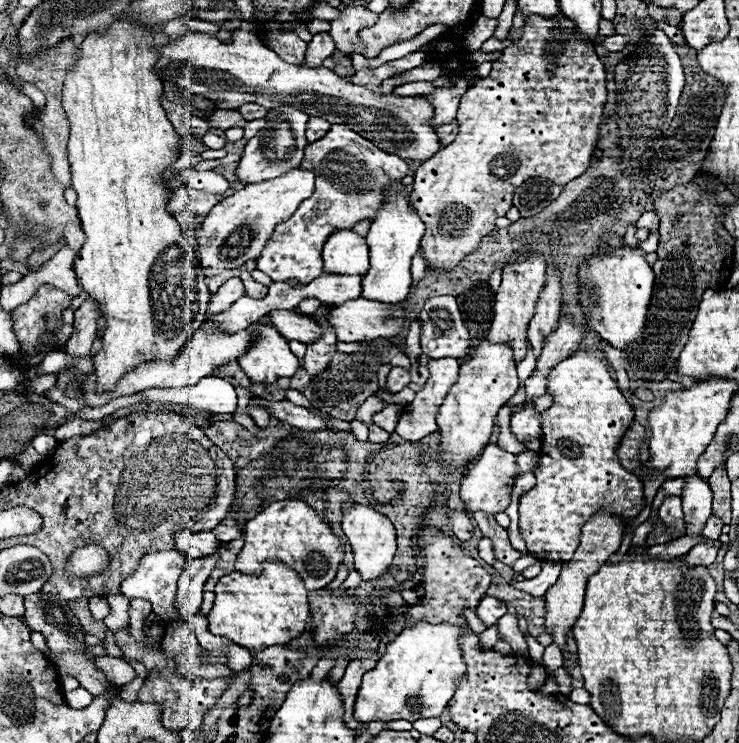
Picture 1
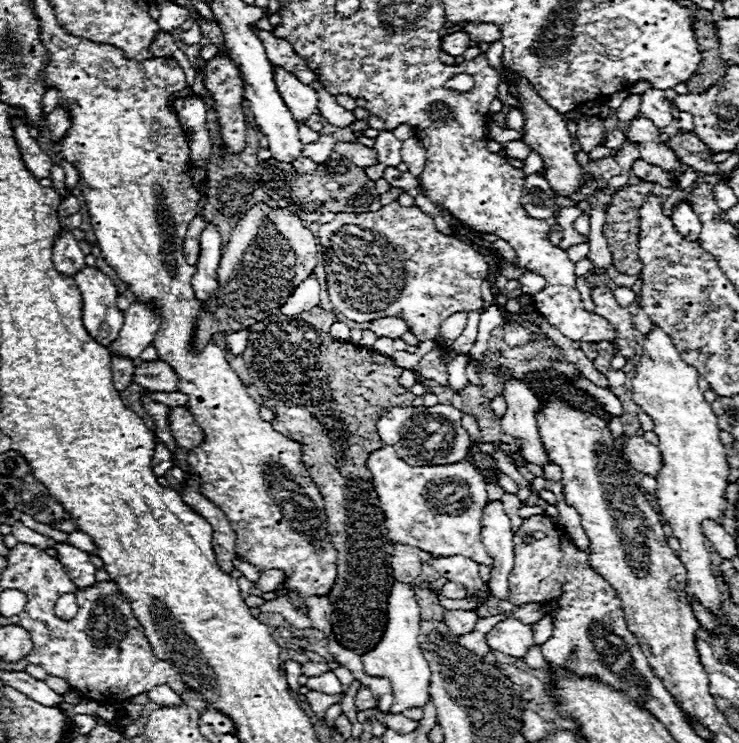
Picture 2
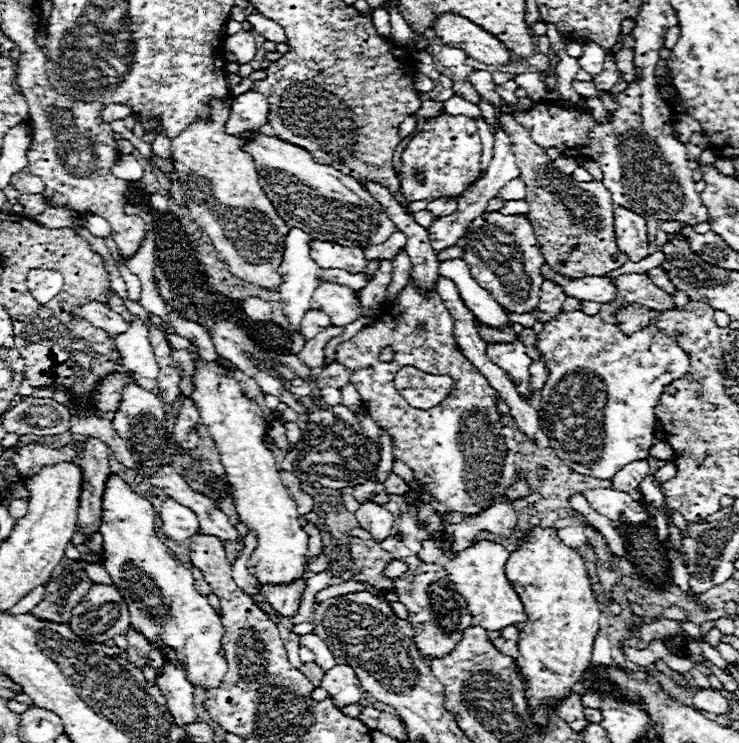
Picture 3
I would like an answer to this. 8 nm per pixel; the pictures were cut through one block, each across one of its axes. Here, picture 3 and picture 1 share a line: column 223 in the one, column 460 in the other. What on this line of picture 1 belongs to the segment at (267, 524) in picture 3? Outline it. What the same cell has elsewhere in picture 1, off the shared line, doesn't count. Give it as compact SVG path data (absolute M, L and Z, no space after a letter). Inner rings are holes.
M482 338L474 348L474 354L460 366L458 382L450 388L446 400L438 410L440 448L446 464L462 466L482 454L492 434L498 410L516 394L518 374L514 354L508 344L490 344Z

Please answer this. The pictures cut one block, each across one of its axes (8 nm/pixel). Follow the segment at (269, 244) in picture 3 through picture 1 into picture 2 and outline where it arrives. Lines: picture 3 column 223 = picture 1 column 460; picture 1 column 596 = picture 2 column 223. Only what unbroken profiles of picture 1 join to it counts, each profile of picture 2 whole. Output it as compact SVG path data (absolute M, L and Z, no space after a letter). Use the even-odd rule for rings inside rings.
M216 56L212 60L206 62L206 80L204 80L204 86L208 88L210 96L214 98L214 108L216 108L216 116L218 116L218 122L222 126L222 140L226 144L226 150L228 152L240 152L244 150L244 144L246 144L246 122L244 122L244 112L242 112L242 80L240 80L240 74L234 66L234 62L226 56Z

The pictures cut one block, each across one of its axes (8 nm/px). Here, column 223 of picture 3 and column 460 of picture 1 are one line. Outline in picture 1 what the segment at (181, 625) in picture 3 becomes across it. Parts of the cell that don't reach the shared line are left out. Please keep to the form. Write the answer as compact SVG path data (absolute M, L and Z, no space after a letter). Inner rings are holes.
M416 622L404 628L388 646L378 664L368 670L362 678L356 704L354 720L408 720L416 722L420 718L438 718L456 690L456 680L466 674L466 664L462 662L460 636L466 630L454 624L430 624Z

